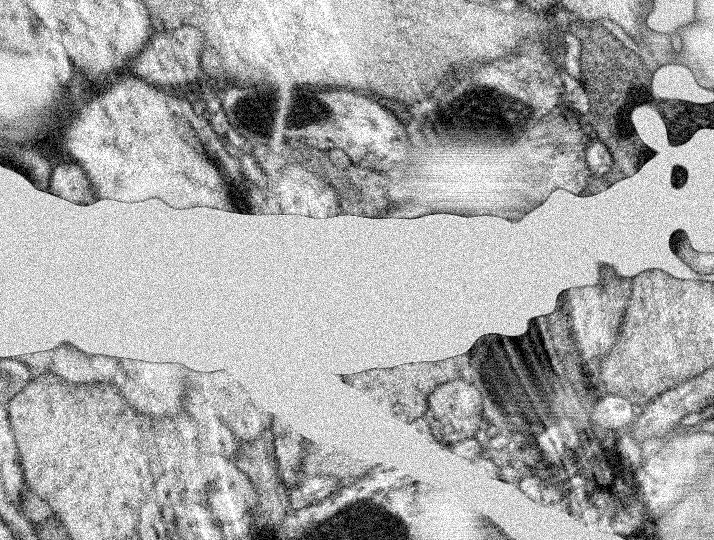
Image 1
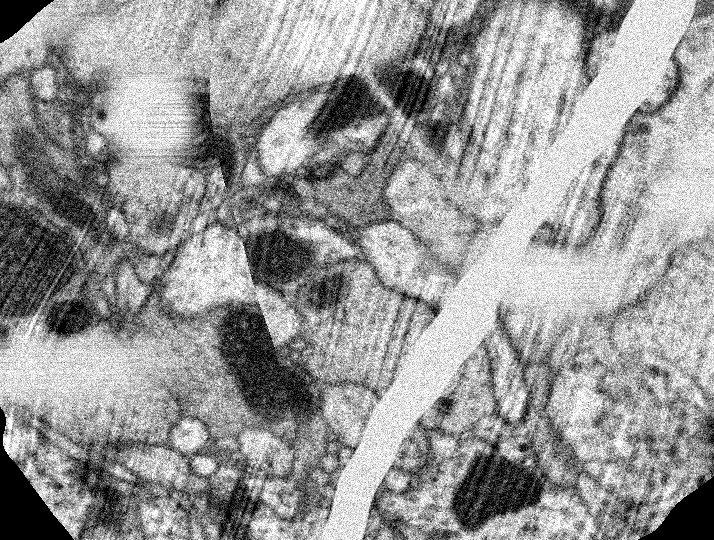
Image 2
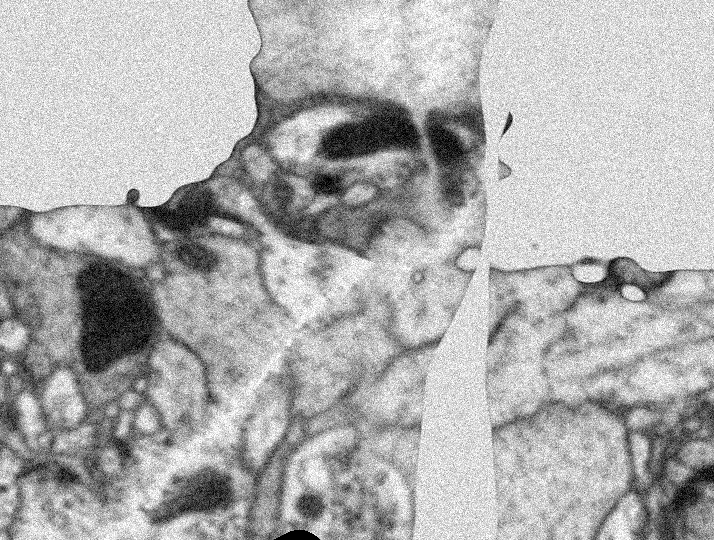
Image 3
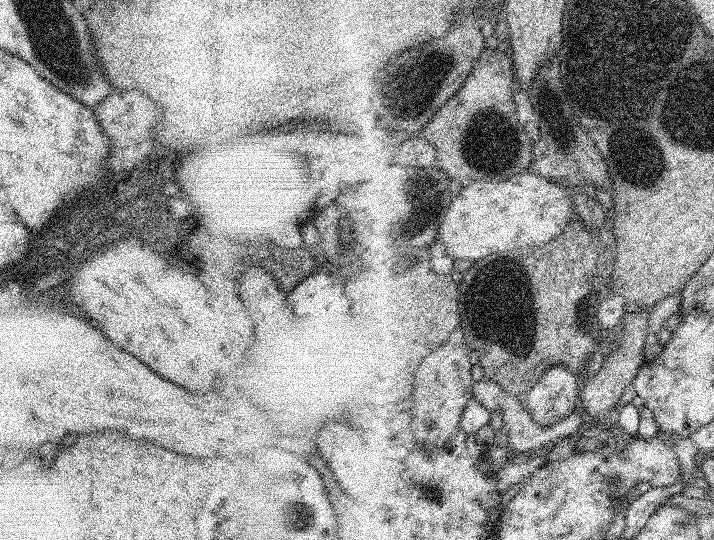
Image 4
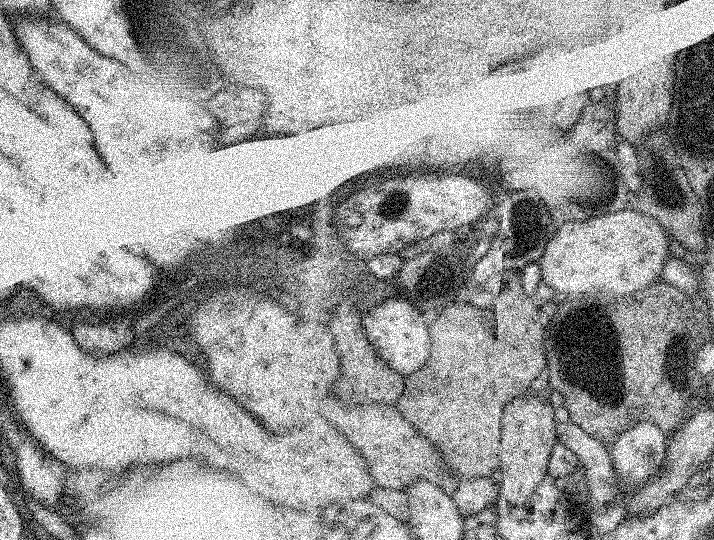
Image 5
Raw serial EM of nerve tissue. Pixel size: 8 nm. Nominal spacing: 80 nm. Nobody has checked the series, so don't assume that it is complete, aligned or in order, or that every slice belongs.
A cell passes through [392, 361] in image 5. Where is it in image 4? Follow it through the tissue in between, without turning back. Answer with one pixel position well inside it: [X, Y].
[325, 314]

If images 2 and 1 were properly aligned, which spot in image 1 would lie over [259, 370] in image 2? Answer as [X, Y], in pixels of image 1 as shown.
[526, 384]

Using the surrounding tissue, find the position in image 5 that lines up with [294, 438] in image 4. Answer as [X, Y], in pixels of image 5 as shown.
[377, 486]

